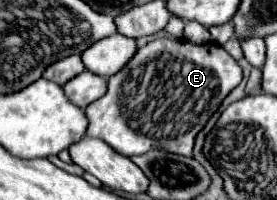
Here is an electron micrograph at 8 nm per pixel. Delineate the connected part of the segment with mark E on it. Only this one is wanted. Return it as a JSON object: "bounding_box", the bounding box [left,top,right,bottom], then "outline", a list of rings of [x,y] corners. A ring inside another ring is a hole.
{"bounding_box":[86,38,240,156],"outline":[[[158,38],[148,42],[140,48],[130,62],[108,78],[108,90],[102,98],[86,106],[88,130],[86,136],[100,138],[108,146],[112,146],[118,154],[136,156],[144,154],[152,148],[160,148],[180,156],[192,156],[192,146],[196,134],[208,122],[208,118],[216,112],[220,102],[228,96],[232,88],[240,84],[240,66],[238,62],[218,44],[192,44],[188,40],[172,40],[172,38]]]}

